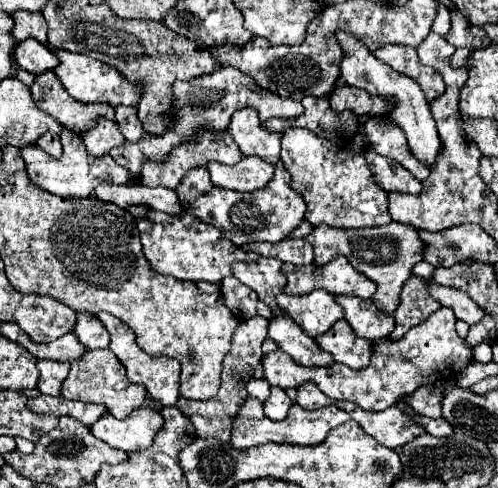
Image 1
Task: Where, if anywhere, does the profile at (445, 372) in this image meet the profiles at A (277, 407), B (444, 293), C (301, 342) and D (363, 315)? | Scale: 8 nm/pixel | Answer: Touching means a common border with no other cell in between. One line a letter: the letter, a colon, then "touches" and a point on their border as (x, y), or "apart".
A: touches (278, 386)
B: touches (451, 310)
C: touches (302, 363)
D: touches (381, 339)

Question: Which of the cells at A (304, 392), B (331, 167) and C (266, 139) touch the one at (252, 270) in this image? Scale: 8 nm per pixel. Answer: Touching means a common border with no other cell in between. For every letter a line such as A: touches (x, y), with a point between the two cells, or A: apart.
A: apart
B: apart
C: apart

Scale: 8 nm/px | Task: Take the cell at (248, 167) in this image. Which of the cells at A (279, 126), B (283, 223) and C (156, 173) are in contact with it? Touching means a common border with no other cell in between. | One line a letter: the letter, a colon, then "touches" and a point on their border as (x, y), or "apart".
A: apart
B: touches (237, 190)
C: touches (223, 162)

